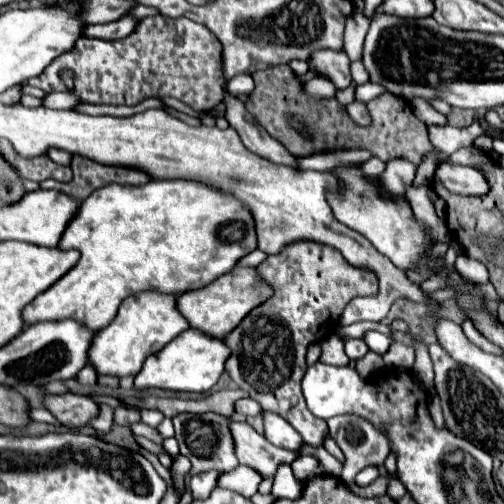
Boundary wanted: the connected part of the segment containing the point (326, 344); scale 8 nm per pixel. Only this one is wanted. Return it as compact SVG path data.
M332 334L326 340L322 340L320 346L322 346L320 362L332 364L332 366L346 366L348 364L348 356L344 352L344 342L338 334Z

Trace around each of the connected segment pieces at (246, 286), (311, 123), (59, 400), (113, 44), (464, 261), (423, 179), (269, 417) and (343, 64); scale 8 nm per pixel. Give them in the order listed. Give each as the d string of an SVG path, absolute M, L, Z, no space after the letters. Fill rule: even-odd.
M236 266L234 272L230 272L228 276L220 276L220 280L214 280L204 288L184 292L178 298L178 310L182 312L182 316L188 320L192 328L200 328L210 336L224 338L244 320L244 316L248 316L248 312L264 304L272 294L274 294L272 286L260 278L256 268Z
M288 64L256 70L252 78L256 88L248 94L248 100L244 102L246 110L270 136L276 136L290 152L296 152L300 158L316 154L320 150L366 148L384 162L392 158L406 158L418 164L422 154L426 154L426 150L432 148L432 144L428 142L426 124L414 116L410 104L404 98L398 98L394 94L384 94L368 102L372 124L362 128L350 120L348 112L344 110L344 106L338 104L336 98L316 100L308 96L302 88L302 82L298 80L298 76L292 72ZM288 114L296 114L306 124L306 128L314 134L314 142L304 140L300 134L296 134L296 130L288 128L288 120L286 120Z
M46 394L44 396L44 408L52 412L52 416L68 428L78 428L86 426L98 412L98 406L92 398L82 396L82 394Z
M162 14L144 18L140 28L122 40L80 38L72 52L60 56L56 64L50 64L36 80L28 80L28 84L46 92L64 92L66 84L60 72L66 68L74 74L74 92L90 104L134 106L150 96L172 96L194 112L210 112L224 100L226 88L220 40L204 24Z
M458 256L456 260L456 268L460 270L460 274L468 280L472 280L474 284L486 284L488 282L488 270L482 262L472 260L470 256Z
M428 152L424 158L422 158L422 162L420 162L420 166L418 166L418 174L416 174L416 178L414 178L414 184L430 184L430 180L432 180L432 176L434 176L434 172L436 172L436 166L442 162L442 158L440 158L440 152Z
M264 412L264 436L266 440L274 442L274 446L284 448L288 452L298 452L304 446L304 440L300 434L294 432L294 428L282 420L282 416L276 416L274 412Z
M320 50L312 60L308 62L310 68L316 68L320 74L328 76L338 90L344 90L350 86L350 60L344 50L332 52L332 50Z

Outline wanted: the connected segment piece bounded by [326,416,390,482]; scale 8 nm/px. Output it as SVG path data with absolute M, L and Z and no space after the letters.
M336 416L332 420L326 422L330 436L336 440L336 444L340 446L340 450L344 452L344 470L342 470L342 478L346 480L354 480L354 476L364 470L366 466L382 466L388 452L388 438L382 432L376 432L376 428L372 428L372 424L368 424L368 420L360 420L358 416Z

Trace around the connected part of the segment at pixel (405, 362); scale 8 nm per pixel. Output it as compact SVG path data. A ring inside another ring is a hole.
M394 342L390 346L390 350L382 356L388 368L404 368L410 370L414 364L414 348L406 346L406 344L398 344Z

